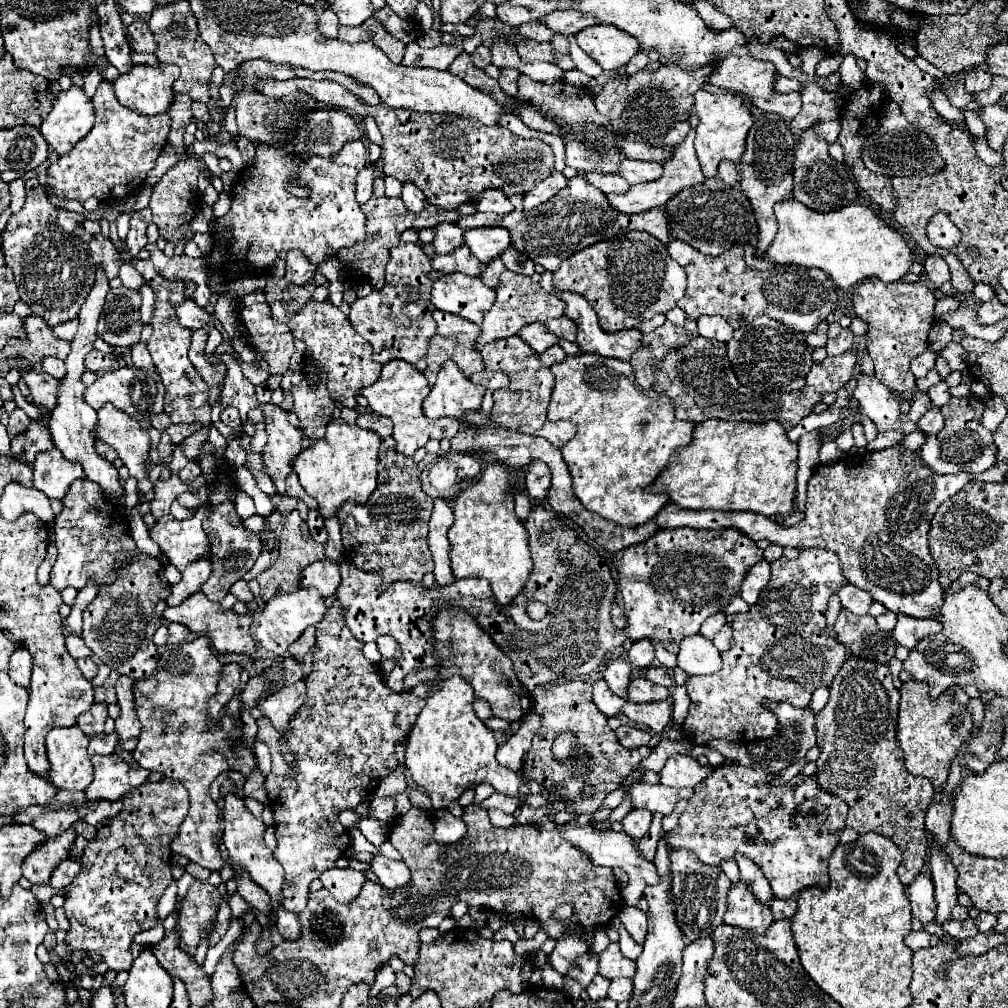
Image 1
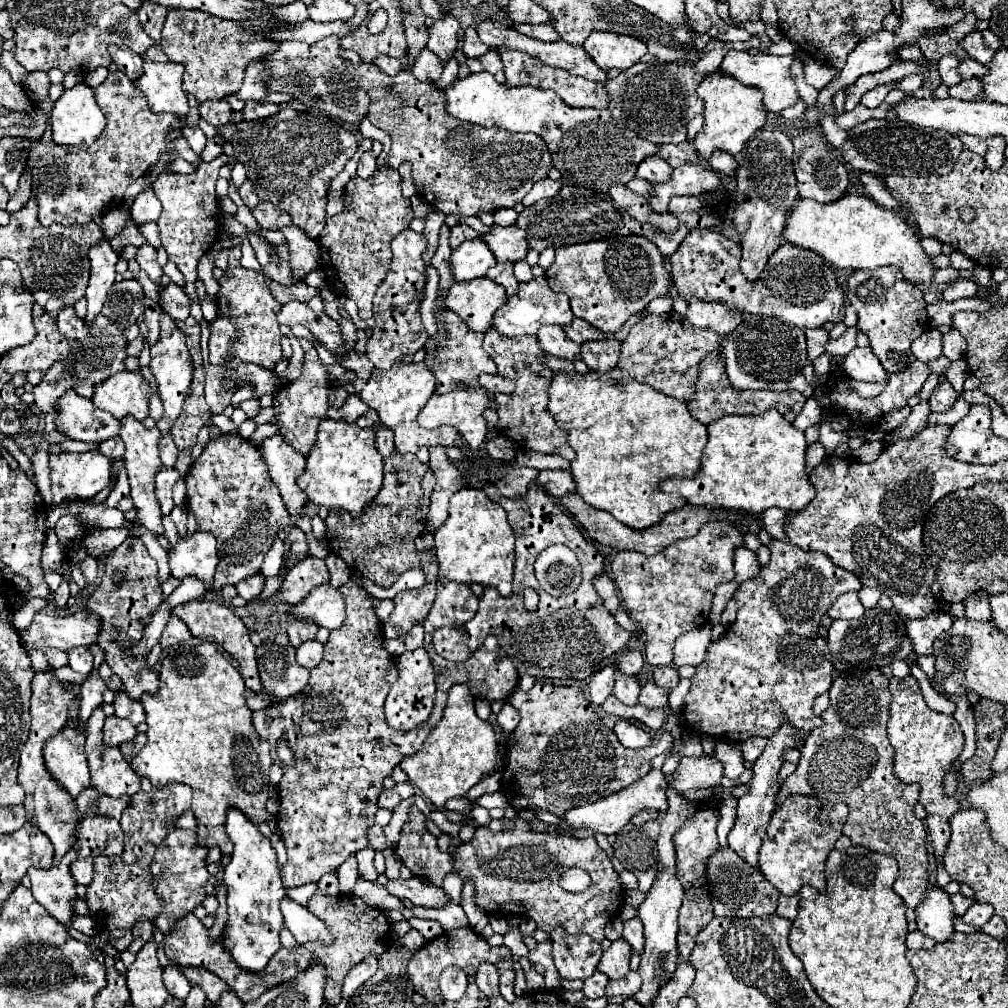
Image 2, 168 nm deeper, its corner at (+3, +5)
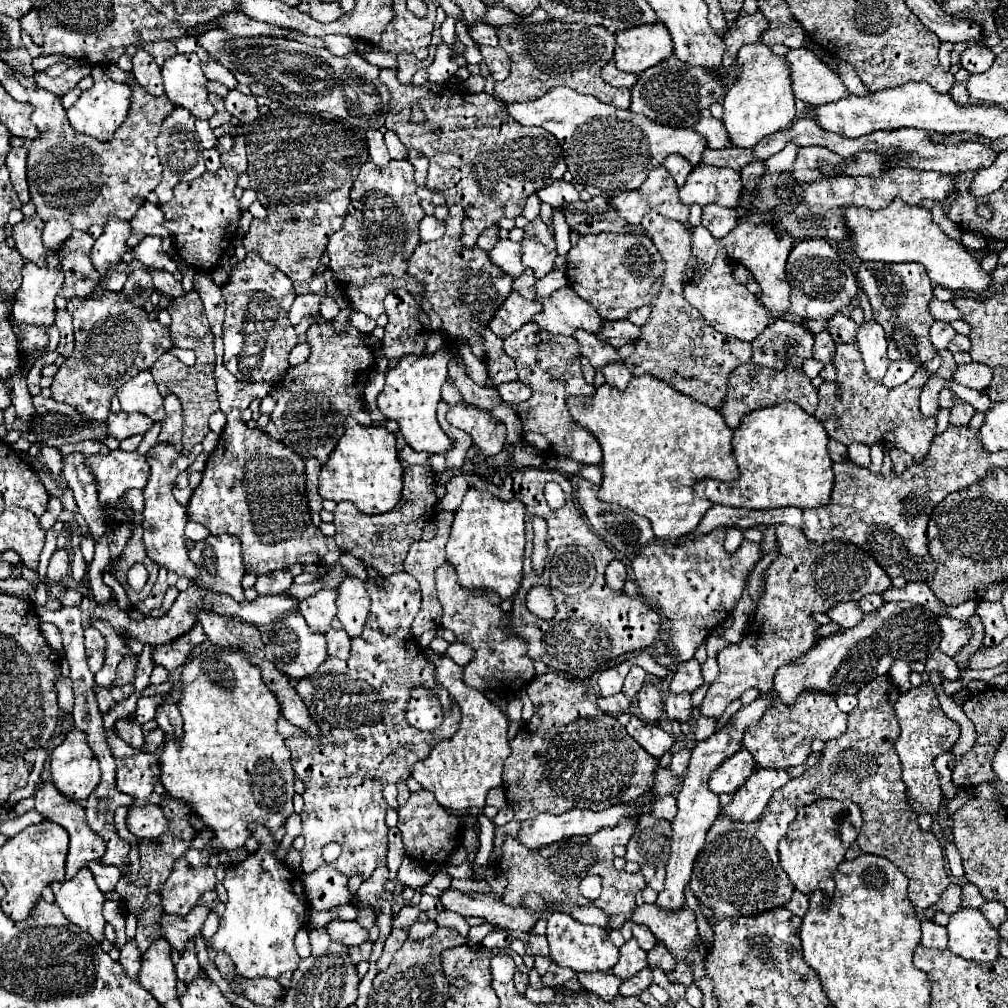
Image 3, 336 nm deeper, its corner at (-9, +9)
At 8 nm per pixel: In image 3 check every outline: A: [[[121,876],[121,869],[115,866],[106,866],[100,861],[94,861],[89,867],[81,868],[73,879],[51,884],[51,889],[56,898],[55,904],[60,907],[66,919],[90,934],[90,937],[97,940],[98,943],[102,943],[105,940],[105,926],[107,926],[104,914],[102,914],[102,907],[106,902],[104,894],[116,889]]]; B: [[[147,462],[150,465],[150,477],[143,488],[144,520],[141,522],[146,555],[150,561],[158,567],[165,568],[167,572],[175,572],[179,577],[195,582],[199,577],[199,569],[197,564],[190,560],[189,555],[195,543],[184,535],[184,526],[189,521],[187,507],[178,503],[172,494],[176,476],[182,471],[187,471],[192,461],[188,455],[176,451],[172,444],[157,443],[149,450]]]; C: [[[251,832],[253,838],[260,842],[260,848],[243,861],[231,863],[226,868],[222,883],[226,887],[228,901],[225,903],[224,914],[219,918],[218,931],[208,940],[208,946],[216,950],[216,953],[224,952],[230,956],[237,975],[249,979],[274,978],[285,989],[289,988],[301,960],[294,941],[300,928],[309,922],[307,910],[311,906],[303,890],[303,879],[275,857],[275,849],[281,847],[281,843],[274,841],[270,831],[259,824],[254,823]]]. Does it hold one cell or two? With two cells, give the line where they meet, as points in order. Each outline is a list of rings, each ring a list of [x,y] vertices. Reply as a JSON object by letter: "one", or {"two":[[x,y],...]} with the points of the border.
{"A":{"two":[[89,867],[95,883],[104,893]]},"B":"one","C":"one"}

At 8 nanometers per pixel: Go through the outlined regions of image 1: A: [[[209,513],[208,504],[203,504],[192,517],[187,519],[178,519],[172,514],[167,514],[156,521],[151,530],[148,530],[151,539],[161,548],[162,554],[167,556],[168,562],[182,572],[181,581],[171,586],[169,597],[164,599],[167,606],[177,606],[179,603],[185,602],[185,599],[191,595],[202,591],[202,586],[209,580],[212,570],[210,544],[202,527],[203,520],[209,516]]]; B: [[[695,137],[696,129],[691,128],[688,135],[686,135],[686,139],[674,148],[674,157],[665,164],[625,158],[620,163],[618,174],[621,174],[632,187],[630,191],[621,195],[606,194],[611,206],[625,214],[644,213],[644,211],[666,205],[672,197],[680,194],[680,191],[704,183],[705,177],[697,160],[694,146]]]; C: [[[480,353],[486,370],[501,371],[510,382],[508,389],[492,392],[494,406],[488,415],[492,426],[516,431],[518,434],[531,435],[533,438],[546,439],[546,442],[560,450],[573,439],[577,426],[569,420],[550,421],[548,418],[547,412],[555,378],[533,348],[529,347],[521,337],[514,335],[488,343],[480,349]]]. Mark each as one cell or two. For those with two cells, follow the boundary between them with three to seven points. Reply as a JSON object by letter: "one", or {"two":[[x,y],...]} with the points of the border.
{"A":{"two":[[209,558],[191,562],[181,571]]},"B":{"two":[[662,164],[662,175],[659,178],[632,185]]},"C":"one"}

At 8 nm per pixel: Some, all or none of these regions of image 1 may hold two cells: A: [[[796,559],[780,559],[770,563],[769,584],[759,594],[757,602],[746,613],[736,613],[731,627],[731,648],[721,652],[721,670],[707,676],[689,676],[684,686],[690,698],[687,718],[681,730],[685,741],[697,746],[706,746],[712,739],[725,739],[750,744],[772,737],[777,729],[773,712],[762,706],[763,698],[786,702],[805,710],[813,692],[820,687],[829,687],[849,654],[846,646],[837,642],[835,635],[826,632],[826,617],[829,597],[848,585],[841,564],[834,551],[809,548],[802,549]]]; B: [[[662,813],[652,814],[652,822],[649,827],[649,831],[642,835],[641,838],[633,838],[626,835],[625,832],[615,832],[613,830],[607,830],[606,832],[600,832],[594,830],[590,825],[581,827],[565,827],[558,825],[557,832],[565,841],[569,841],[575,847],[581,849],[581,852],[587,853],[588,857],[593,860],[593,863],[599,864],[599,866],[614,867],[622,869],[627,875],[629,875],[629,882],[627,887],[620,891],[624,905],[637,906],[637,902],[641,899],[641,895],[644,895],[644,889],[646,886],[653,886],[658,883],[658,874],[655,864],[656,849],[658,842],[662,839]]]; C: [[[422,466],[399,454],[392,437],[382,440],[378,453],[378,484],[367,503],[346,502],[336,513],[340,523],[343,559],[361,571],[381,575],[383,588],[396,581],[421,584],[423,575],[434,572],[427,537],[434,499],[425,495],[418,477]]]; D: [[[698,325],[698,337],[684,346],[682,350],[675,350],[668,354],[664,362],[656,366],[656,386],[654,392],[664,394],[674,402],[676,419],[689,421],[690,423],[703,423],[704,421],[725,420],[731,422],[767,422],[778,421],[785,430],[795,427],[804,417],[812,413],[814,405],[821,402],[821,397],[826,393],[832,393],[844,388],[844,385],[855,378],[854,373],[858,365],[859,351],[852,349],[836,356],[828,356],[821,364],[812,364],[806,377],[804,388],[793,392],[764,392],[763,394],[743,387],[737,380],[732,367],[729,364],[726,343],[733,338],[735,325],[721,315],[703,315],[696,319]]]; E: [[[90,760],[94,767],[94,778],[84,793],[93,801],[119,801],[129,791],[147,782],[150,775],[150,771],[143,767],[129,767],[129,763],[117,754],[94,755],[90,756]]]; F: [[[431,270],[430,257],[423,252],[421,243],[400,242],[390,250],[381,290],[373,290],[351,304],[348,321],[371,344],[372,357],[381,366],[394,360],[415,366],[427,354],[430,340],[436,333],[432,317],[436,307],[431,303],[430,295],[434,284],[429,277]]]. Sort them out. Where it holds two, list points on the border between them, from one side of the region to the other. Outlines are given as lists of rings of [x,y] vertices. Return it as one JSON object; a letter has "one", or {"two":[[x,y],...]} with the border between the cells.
{"A":"one","B":{"two":[[634,838],[633,846],[637,853],[642,858],[654,862]]},"C":"one","D":{"two":[[698,336],[713,338],[725,343]]},"E":"one","F":"one"}

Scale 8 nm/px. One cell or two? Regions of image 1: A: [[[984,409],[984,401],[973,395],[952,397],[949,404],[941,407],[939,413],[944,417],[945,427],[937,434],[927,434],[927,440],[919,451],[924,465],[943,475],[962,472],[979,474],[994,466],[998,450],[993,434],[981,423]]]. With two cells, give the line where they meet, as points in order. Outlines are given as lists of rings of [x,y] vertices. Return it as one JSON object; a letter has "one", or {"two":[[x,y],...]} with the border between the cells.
{"A":"one"}

